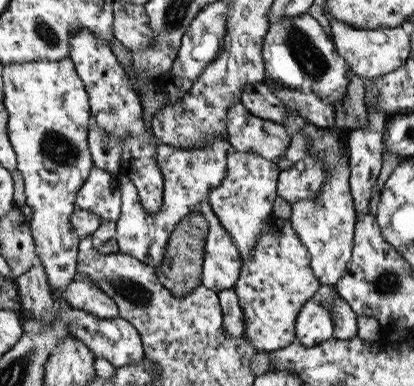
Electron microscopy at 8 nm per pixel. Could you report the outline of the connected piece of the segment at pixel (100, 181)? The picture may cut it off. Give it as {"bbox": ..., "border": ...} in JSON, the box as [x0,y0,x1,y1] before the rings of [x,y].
{"bbox":[76,169,120,221],"border":[[[91,169],[90,175],[79,189],[76,205],[96,213],[102,221],[116,221],[120,217],[120,186],[118,177],[106,169]]]}

